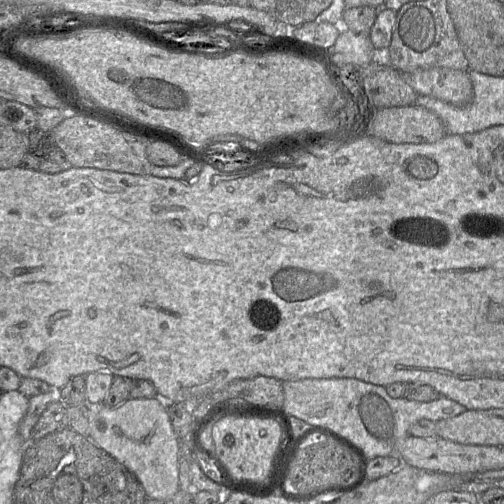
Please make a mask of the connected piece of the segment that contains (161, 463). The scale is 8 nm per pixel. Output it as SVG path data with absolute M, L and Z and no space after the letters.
M163 396L129 398L117 407L90 405L88 437L125 466L143 486L146 498L176 500L179 492L180 439L173 430Z

